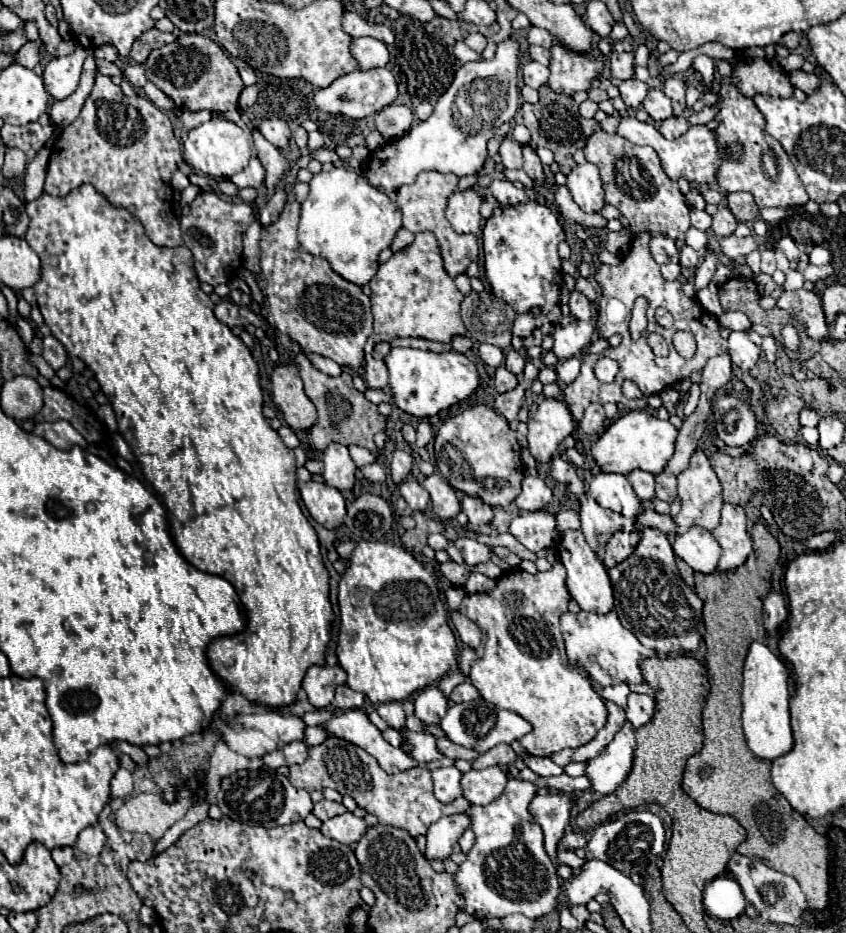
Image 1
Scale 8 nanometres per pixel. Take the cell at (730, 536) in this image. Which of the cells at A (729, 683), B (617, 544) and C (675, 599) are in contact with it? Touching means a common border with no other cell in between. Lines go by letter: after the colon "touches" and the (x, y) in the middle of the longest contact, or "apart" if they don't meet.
A: touches (731, 570)
B: apart
C: apart

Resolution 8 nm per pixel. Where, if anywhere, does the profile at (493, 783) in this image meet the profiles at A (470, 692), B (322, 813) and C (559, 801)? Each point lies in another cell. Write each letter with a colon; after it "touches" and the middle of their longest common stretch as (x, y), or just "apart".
A: apart
B: apart
C: apart

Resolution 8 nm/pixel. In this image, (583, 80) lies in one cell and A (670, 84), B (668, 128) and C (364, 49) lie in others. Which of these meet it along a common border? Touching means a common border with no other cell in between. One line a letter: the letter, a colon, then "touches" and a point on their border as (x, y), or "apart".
A: apart
B: apart
C: apart

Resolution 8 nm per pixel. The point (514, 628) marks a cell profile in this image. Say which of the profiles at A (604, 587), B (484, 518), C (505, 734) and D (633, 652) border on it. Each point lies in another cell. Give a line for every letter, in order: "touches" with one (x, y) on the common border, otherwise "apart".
A: touches (565, 578)
B: apart
C: touches (513, 712)
D: touches (566, 654)

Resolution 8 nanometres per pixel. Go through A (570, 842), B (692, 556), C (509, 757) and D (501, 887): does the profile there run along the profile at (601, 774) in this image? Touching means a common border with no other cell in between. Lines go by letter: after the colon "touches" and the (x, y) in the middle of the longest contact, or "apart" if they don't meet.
A: apart
B: apart
C: apart
D: touches (588, 779)

